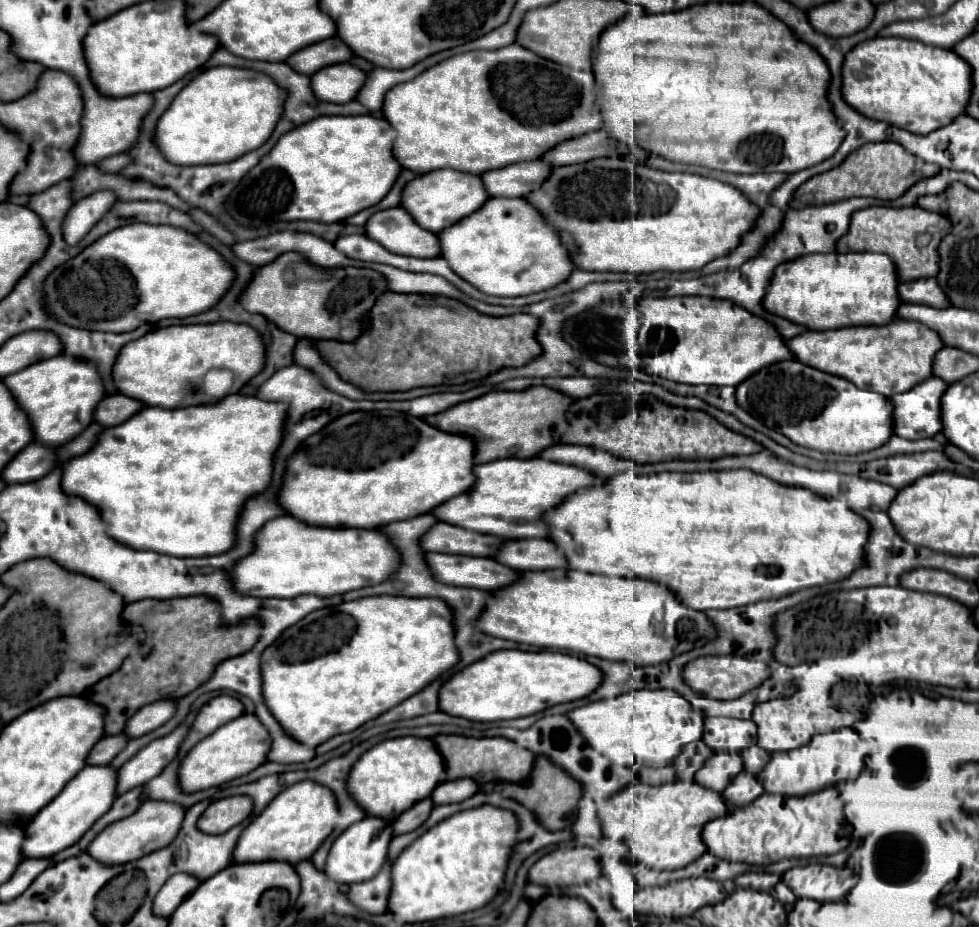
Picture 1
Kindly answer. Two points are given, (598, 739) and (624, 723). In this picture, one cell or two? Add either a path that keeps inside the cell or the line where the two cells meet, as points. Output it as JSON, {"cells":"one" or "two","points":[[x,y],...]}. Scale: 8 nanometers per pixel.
{"cells":"one","points":[[611,728]]}

